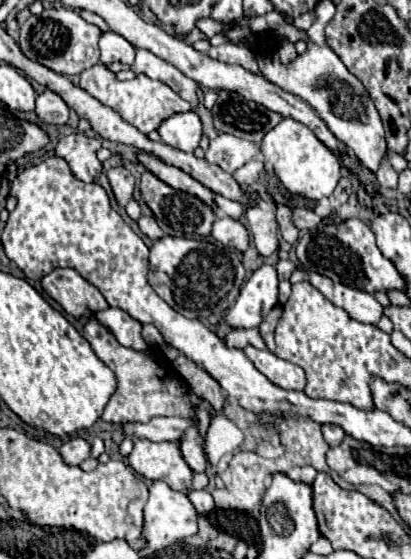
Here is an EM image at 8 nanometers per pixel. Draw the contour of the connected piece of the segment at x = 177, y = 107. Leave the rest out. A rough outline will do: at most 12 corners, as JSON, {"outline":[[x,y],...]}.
{"outline":[[103,64],[79,86],[143,134],[191,104],[139,74],[127,82]]}

